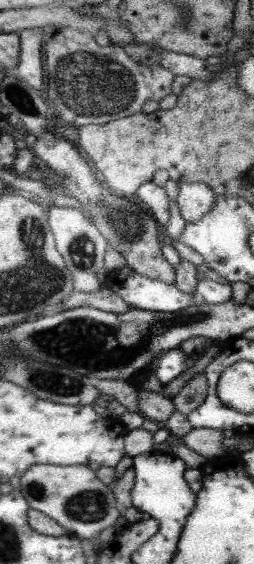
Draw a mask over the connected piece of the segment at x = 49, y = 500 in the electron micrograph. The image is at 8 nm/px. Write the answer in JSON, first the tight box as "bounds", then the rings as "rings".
{"bounds":[20,464,124,546],"rings":[[[31,464],[21,475],[20,484],[30,508],[49,516],[79,539],[91,540],[94,546],[99,542],[100,532],[114,526],[124,512],[124,506],[116,501],[112,487],[101,482],[88,464]]]}

